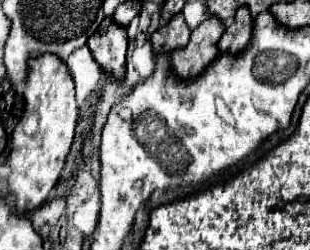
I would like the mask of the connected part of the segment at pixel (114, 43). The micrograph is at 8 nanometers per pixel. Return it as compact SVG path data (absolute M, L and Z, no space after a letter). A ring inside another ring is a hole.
M105 18L99 24L99 30L91 34L87 46L95 58L95 62L111 76L123 78L125 74L125 52L127 52L127 32L123 26L113 22L113 18Z

